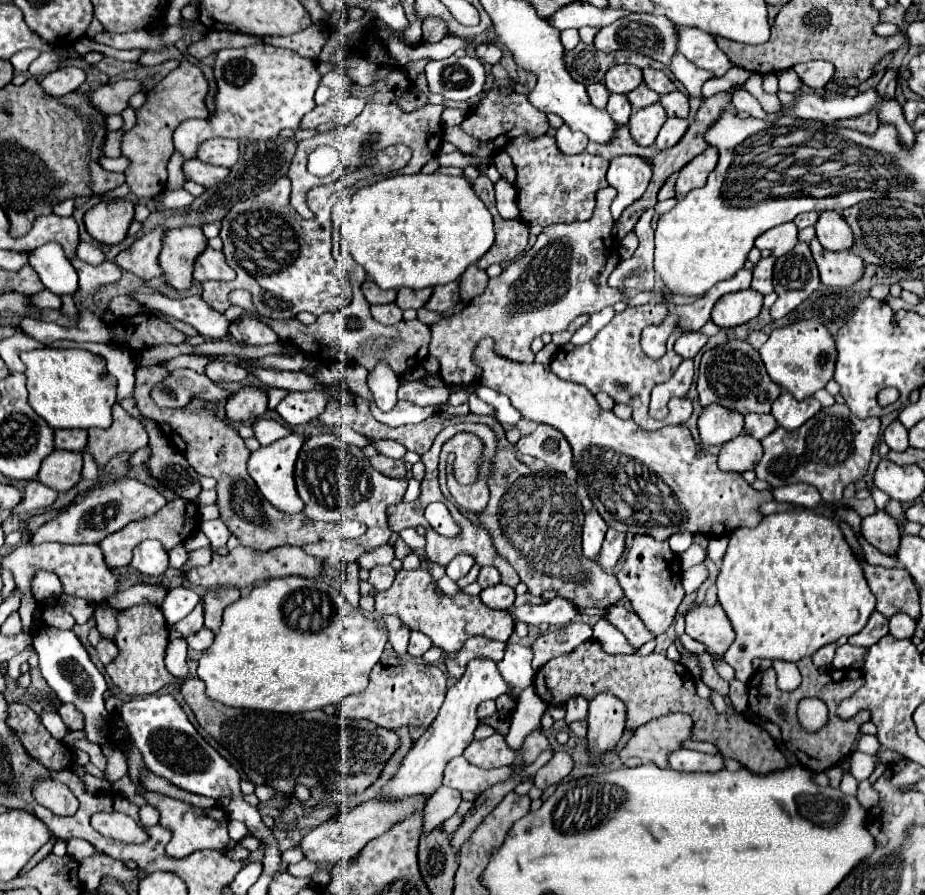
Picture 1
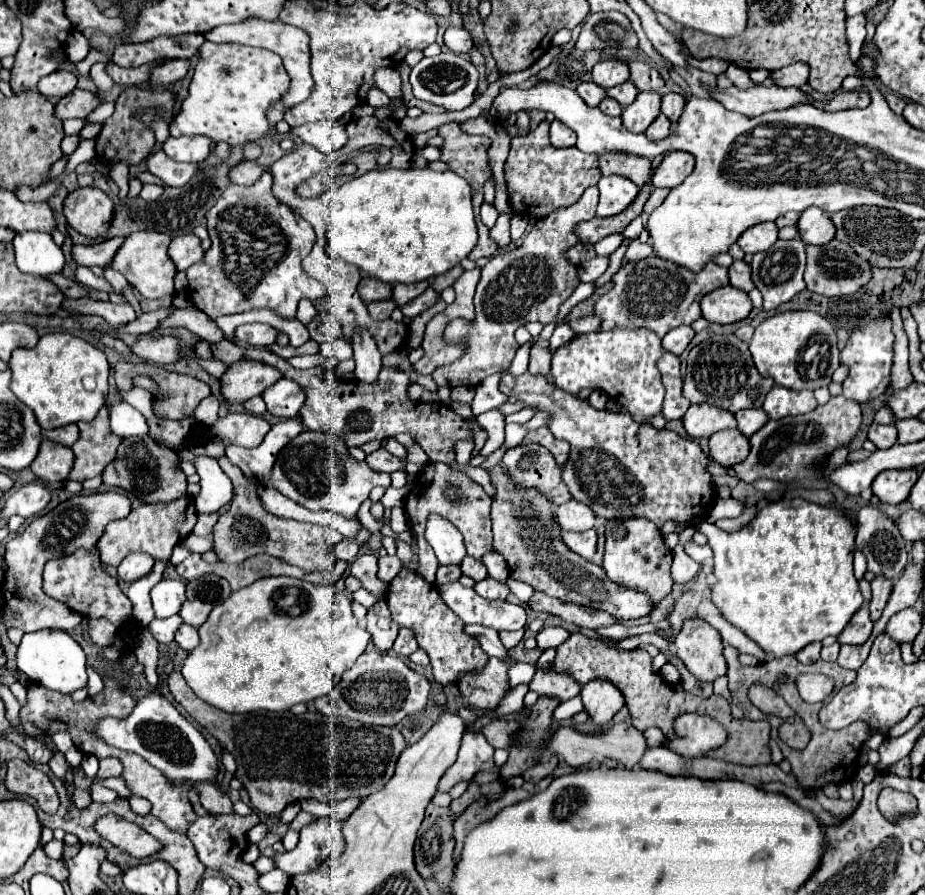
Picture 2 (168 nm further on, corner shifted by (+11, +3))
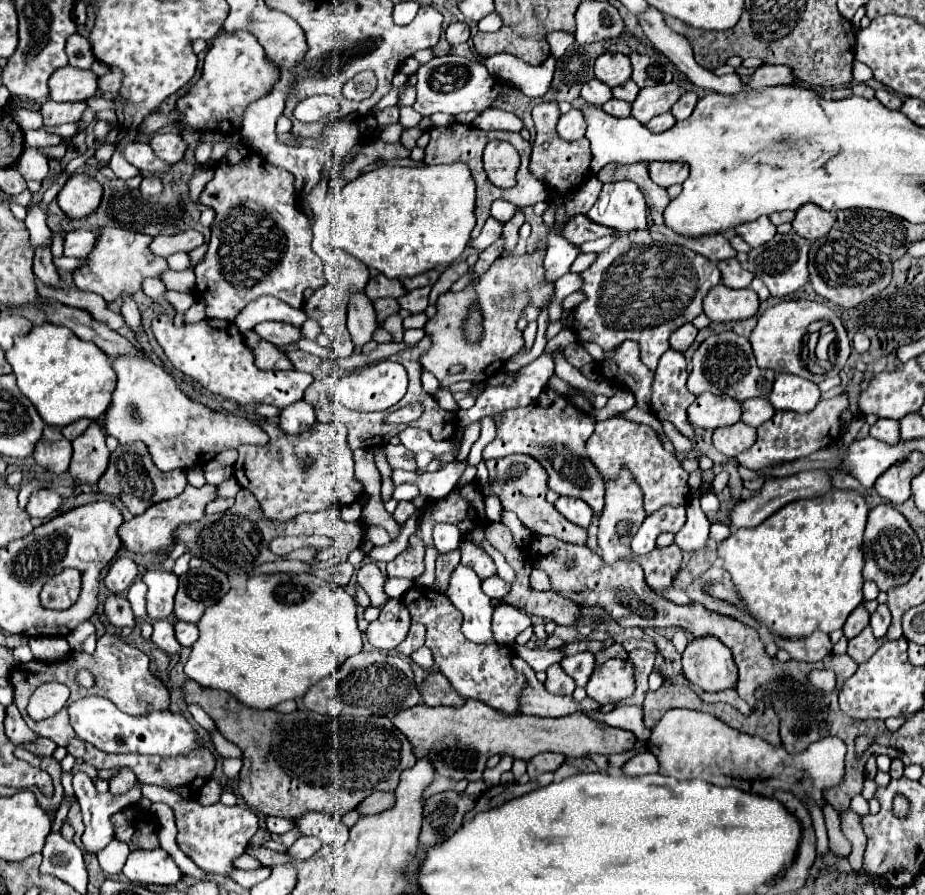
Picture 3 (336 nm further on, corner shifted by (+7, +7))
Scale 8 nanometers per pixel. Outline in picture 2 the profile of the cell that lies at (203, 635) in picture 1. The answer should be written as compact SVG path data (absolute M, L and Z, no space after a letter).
M183 623L183 625L177 629L177 633L175 633L175 641L177 641L177 645L179 645L181 649L191 651L191 649L195 649L195 647L199 645L199 633L197 633L195 627Z

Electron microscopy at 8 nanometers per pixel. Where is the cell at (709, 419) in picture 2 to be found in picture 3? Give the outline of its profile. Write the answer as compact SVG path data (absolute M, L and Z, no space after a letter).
M713 393L699 395L687 409L689 423L703 429L719 429L741 419L741 403L731 397L717 397Z

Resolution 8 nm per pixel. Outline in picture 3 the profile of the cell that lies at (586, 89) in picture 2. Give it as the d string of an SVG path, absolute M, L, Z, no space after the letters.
M591 79L583 85L581 89L581 99L589 105L597 105L601 107L603 103L607 103L611 99L611 87L607 87L605 83L597 81L597 79Z

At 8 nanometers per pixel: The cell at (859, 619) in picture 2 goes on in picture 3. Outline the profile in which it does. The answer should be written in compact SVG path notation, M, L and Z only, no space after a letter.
M859 605L859 607L847 617L847 621L845 621L845 625L843 625L843 633L845 633L847 639L853 639L853 637L857 637L867 625L869 625L869 613L867 613L867 609L865 609L863 605Z

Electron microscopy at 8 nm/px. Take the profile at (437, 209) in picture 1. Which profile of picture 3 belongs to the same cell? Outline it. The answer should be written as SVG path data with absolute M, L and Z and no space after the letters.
M465 163L423 167L385 165L347 183L341 189L341 201L339 193L335 197L326 196L323 209L313 214L316 224L330 231L328 237L331 236L333 247L343 249L387 277L415 277L437 267L451 265L465 251L475 227L475 181Z

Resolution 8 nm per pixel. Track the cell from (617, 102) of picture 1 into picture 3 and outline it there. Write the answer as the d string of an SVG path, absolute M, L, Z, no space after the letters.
M609 99L603 109L609 113L609 115L615 115L615 117L629 117L631 115L631 105L621 101L621 99Z

